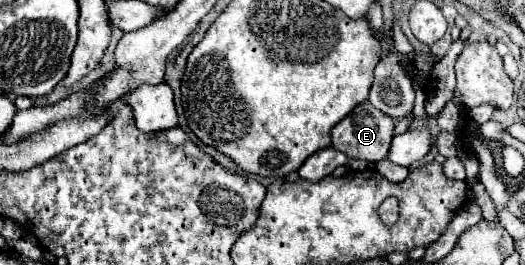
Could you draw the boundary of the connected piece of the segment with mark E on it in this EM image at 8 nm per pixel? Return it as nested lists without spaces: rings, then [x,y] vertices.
[[[368,100],[360,102],[344,120],[340,120],[332,128],[332,146],[340,152],[344,152],[350,158],[366,160],[366,162],[378,162],[386,158],[390,142],[394,138],[394,120],[380,110],[376,110]]]

